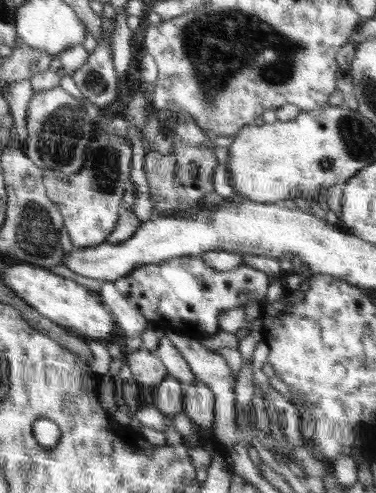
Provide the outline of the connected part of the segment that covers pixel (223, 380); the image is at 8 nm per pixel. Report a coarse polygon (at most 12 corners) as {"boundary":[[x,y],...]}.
{"boundary":[[164,333],[214,393],[216,443],[235,442],[234,373],[185,333]]}

